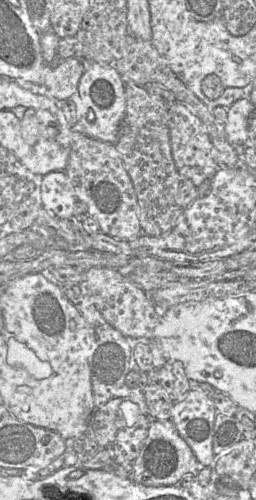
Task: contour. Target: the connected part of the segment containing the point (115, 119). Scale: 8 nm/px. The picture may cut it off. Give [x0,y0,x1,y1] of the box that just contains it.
[71,63,126,144]

